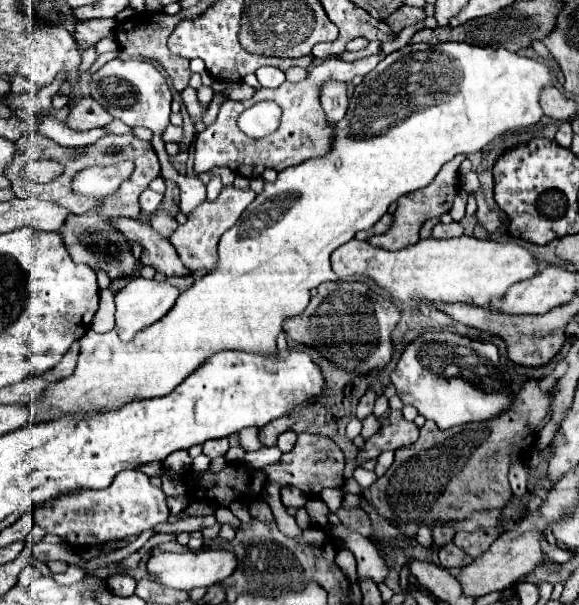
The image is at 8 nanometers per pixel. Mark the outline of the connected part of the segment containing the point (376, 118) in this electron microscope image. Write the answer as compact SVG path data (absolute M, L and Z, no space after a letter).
M439 42L439 44L429 44L429 46L409 44L403 50L397 50L397 52L389 54L389 56L385 56L377 64L377 68L371 70L363 78L363 86L361 88L359 88L359 84L355 86L355 92L353 92L353 98L349 100L349 108L347 108L345 118L339 120L335 124L335 128L333 128L333 148L331 148L331 152L327 152L325 156L317 156L313 160L305 160L303 164L297 164L293 168L281 170L275 182L265 182L263 192L257 194L257 198L247 206L247 210L241 214L237 224L233 228L229 228L221 236L217 270L207 272L207 276L195 280L193 286L185 294L181 294L177 298L175 306L157 324L151 324L149 328L143 328L141 332L137 332L137 338L133 338L129 342L119 340L115 330L105 332L105 334L97 334L93 330L87 330L87 334L79 340L81 354L79 354L79 362L77 362L75 372L69 378L57 382L57 384L51 384L51 388L41 392L41 396L37 396L37 400L33 400L33 404L35 406L43 406L45 410L57 408L59 416L73 416L73 414L91 416L93 412L117 410L117 408L121 408L121 404L129 404L129 400L165 396L175 386L179 386L191 372L195 372L205 360L209 360L209 356L213 356L217 352L223 352L223 350L261 352L261 354L269 352L269 356L273 356L273 352L279 352L277 350L277 336L283 332L283 322L289 316L299 316L305 310L305 306L309 304L309 294L311 294L313 288L317 288L323 282L337 280L337 274L331 270L331 264L329 264L329 256L331 256L331 252L337 246L349 242L357 232L371 228L387 212L389 204L395 202L399 196L409 194L413 190L419 190L419 188L425 188L427 184L431 184L433 178L437 176L437 172L441 170L441 166L445 162L449 162L453 156L457 156L457 154L473 154L473 152L481 150L485 144L489 144L493 138L497 138L497 136L501 136L501 134L505 134L509 130L517 130L517 128L523 128L523 126L539 122L543 112L541 112L541 106L539 106L537 98L541 94L541 88L547 86L549 82L551 82L551 74L547 72L545 64L537 62L533 58L527 58L527 56L519 56L519 54L509 52L505 48L497 48L495 50L495 48L483 48L483 46L473 46L473 44L465 44L465 42Z

